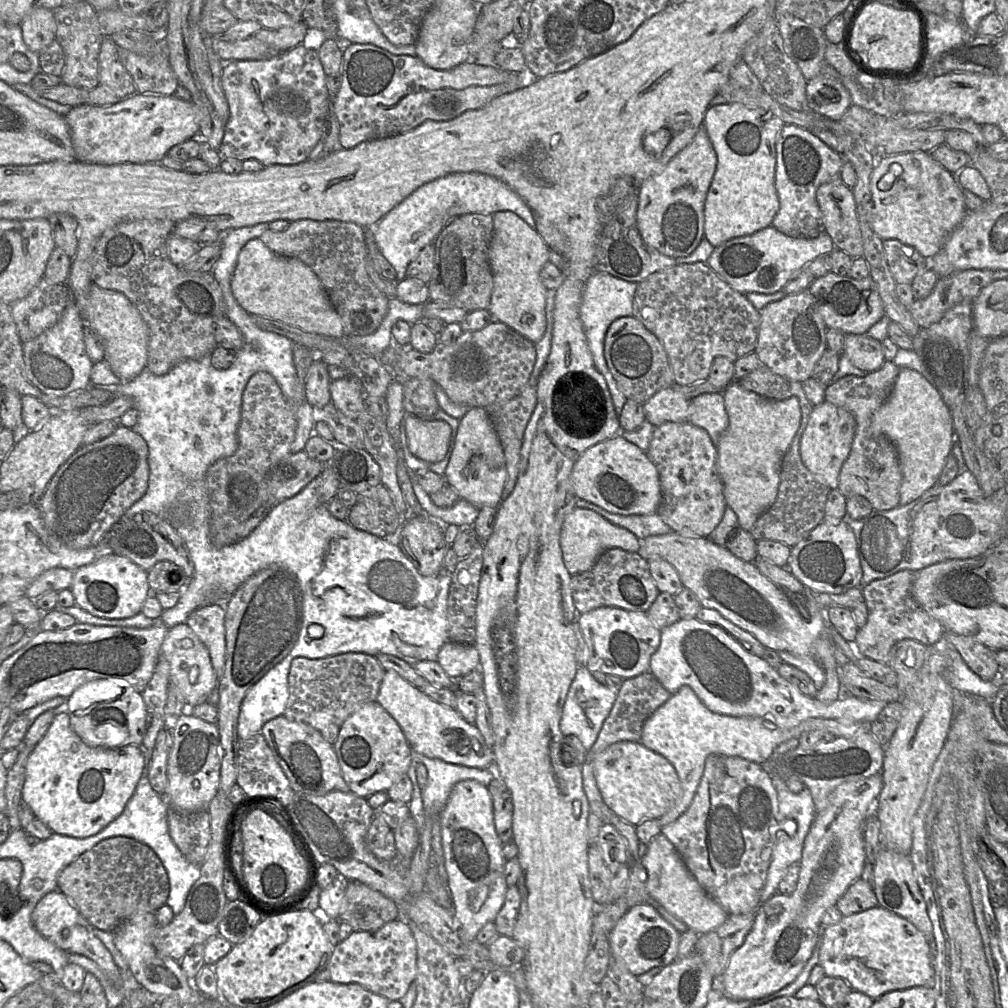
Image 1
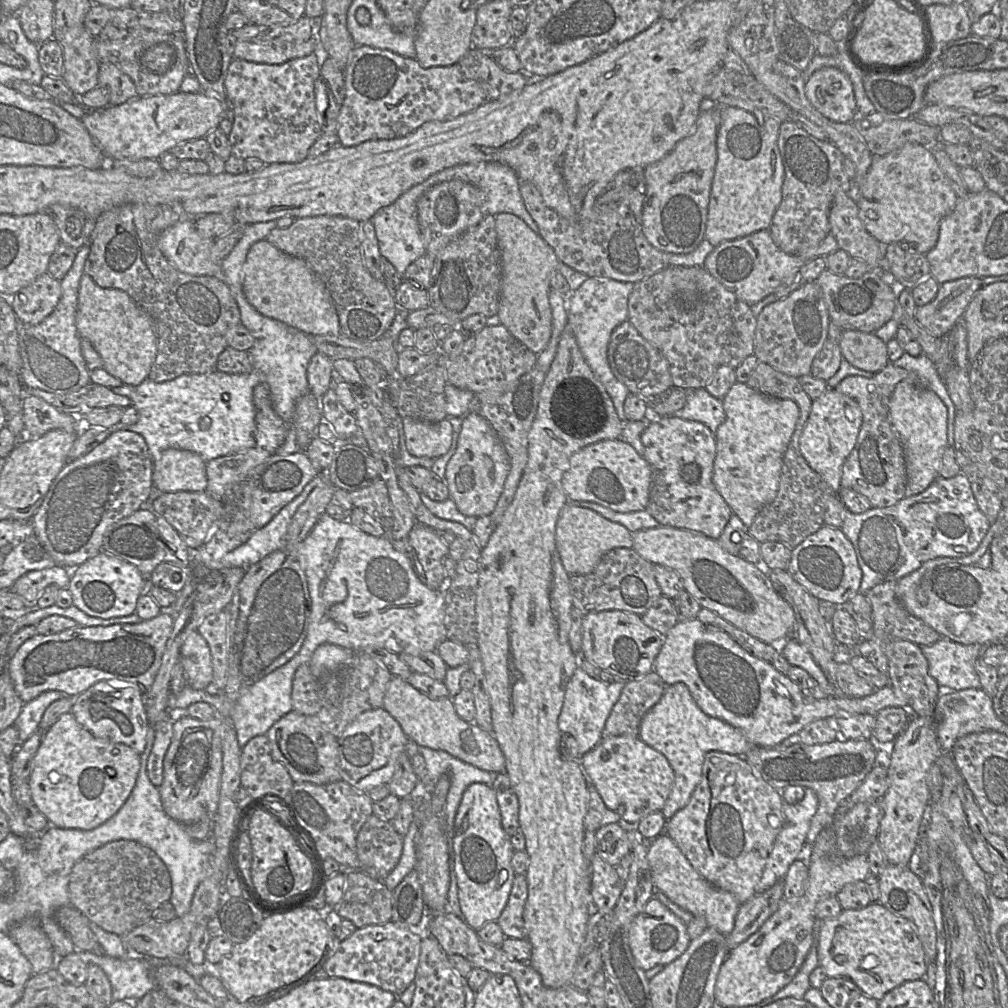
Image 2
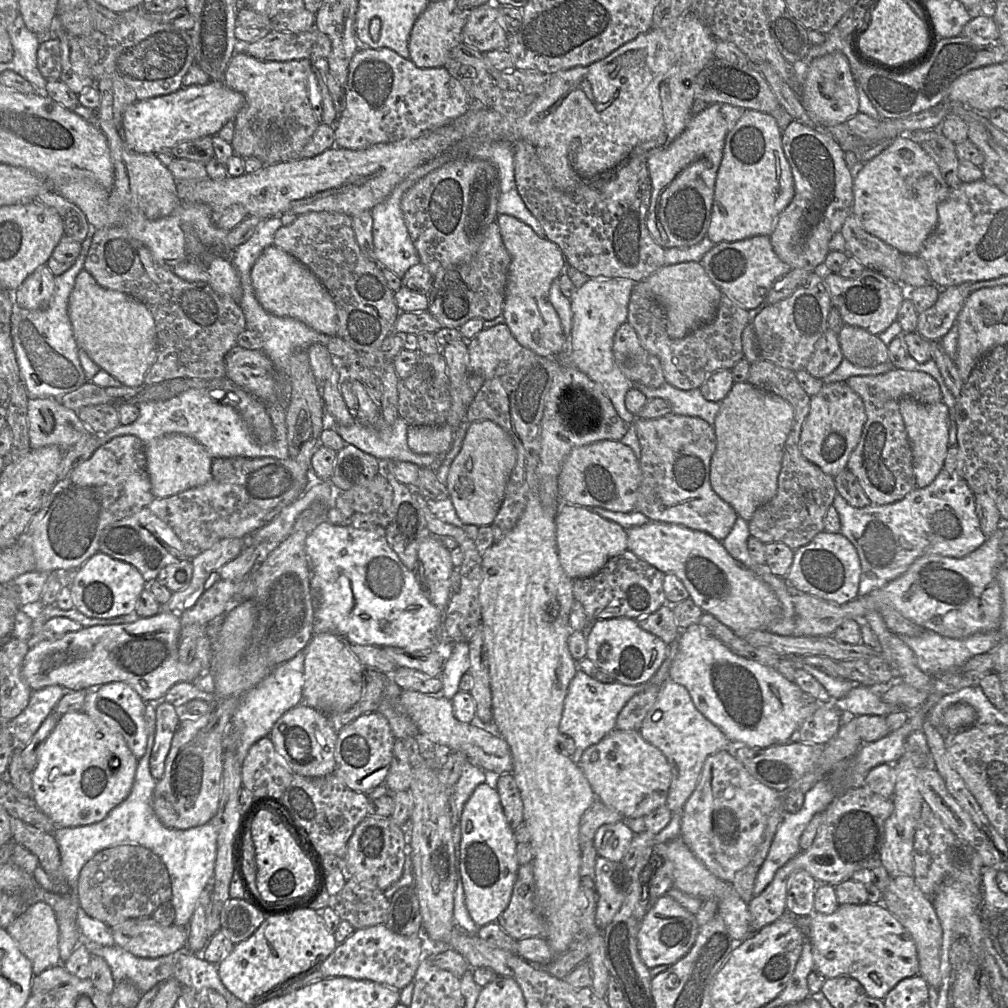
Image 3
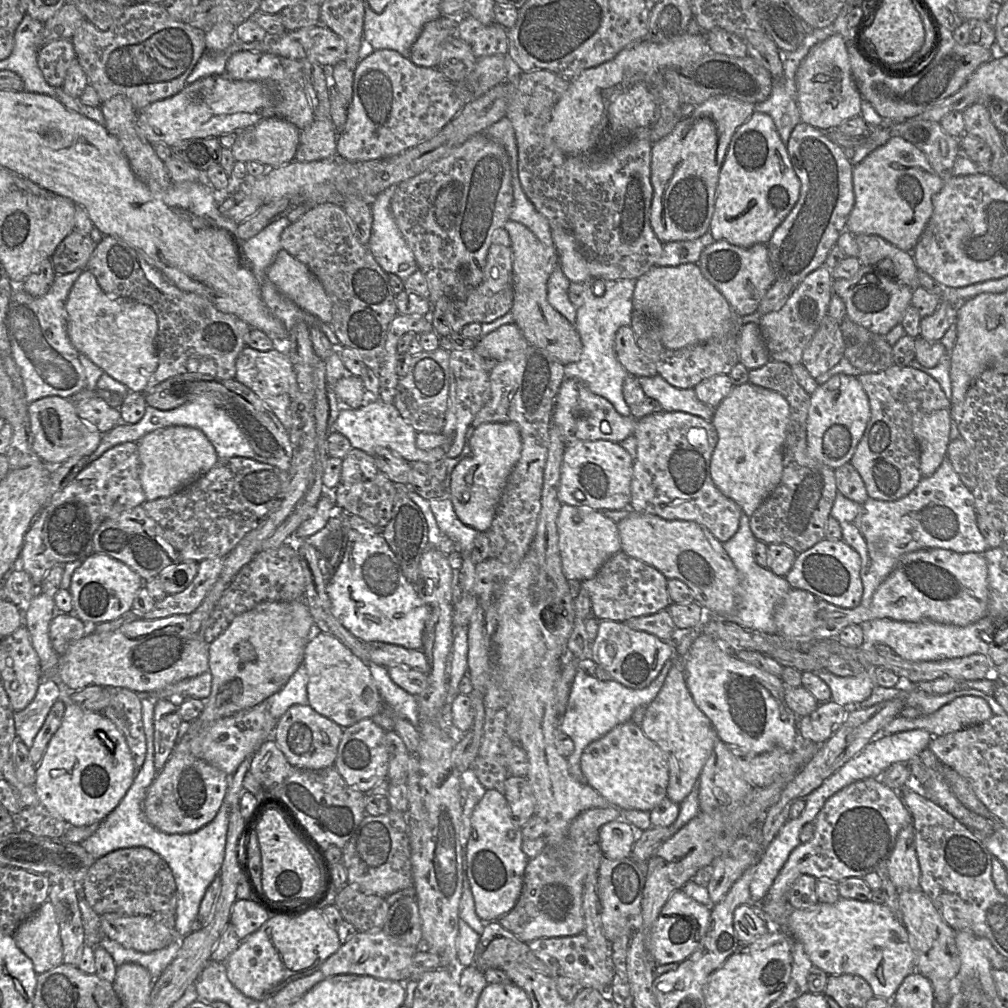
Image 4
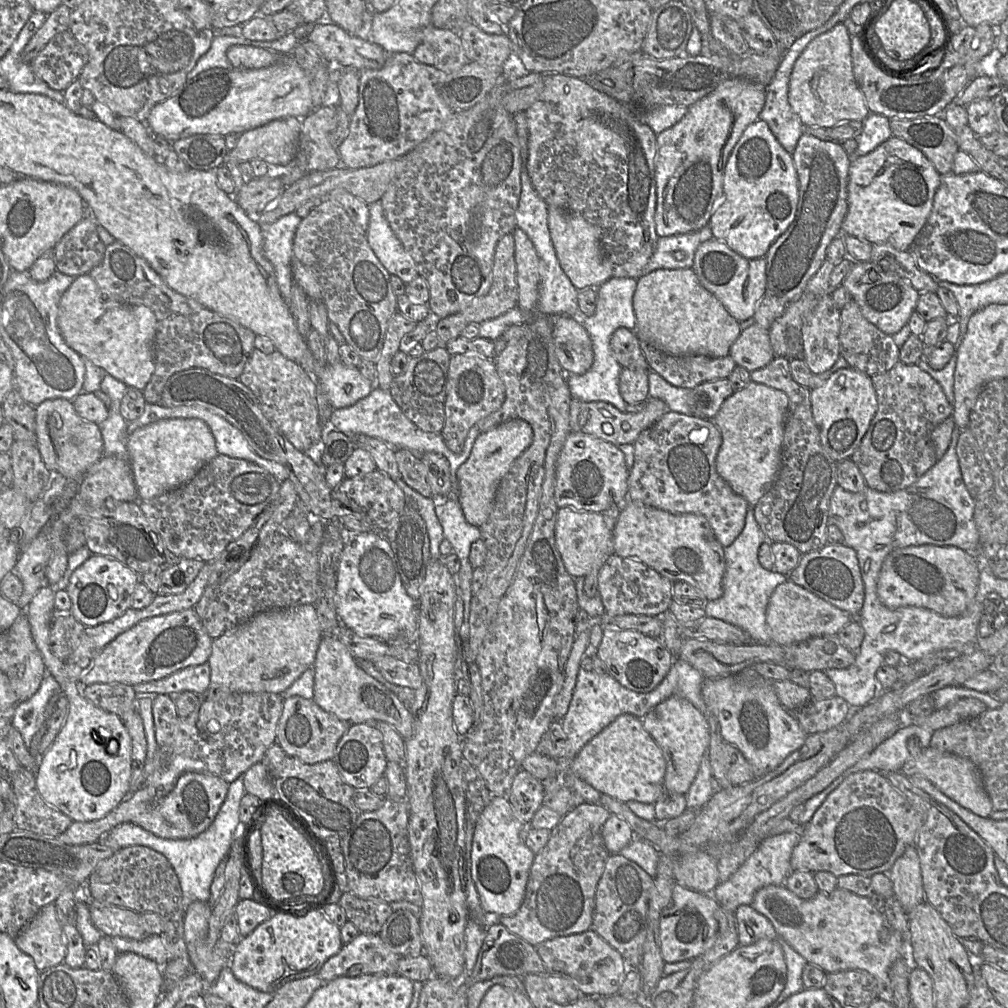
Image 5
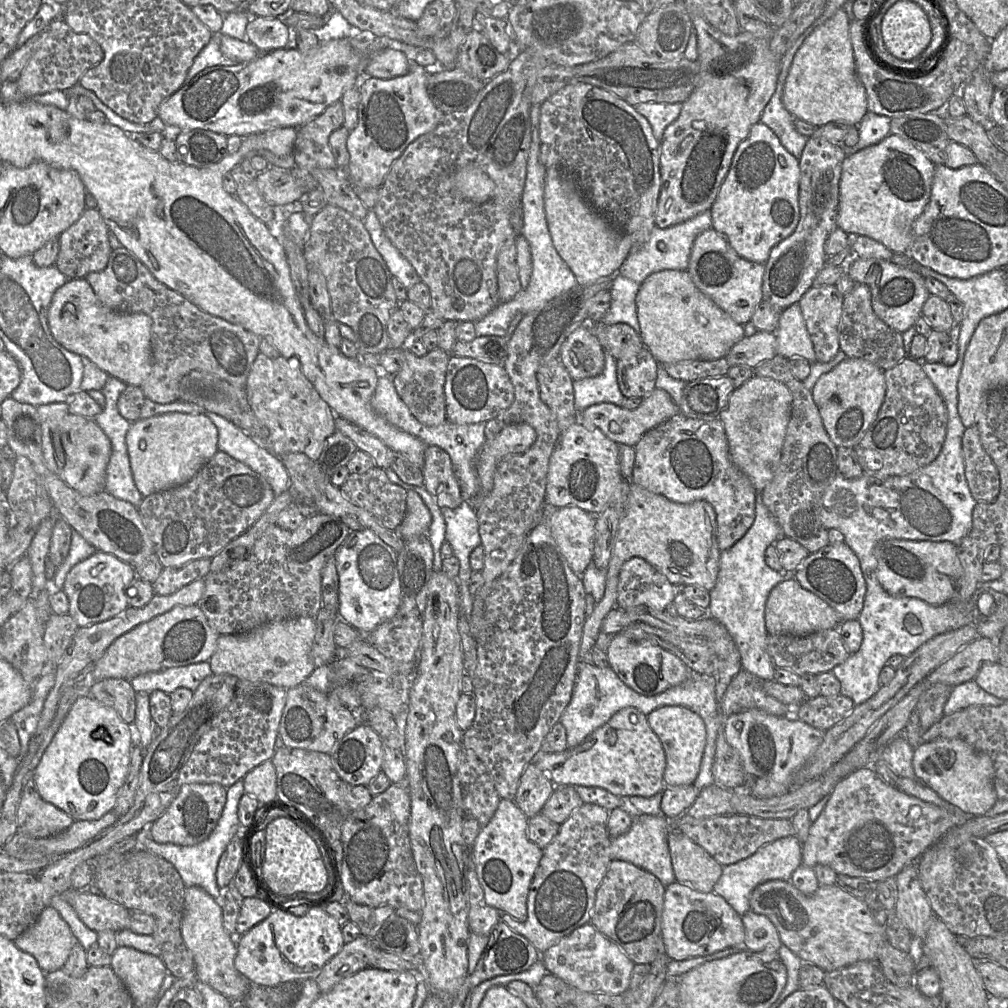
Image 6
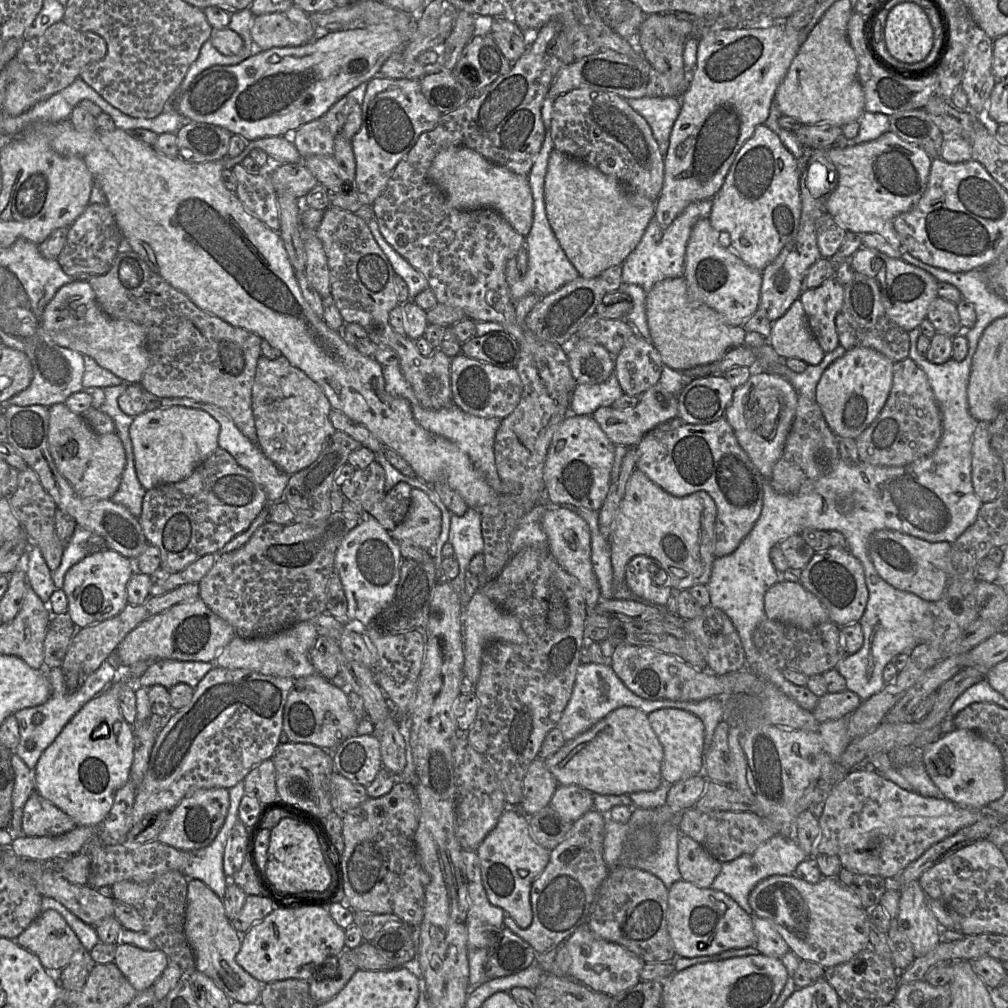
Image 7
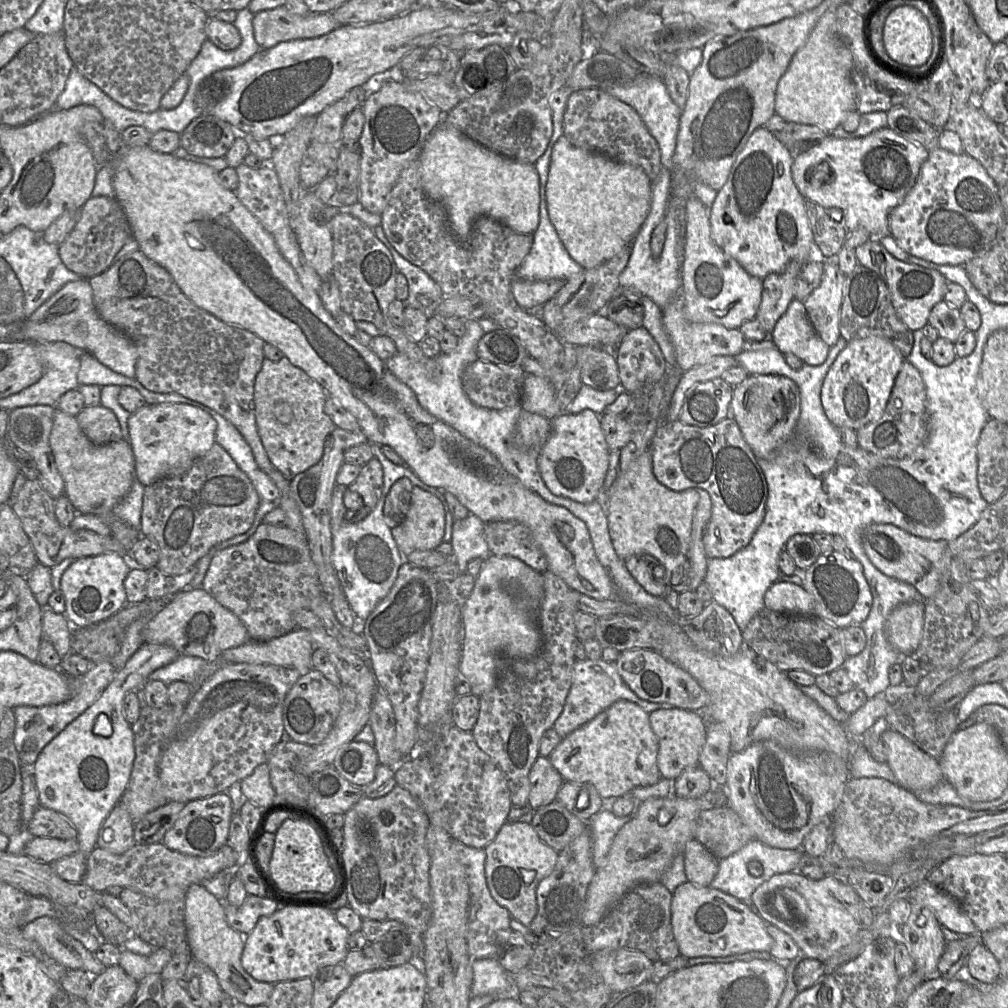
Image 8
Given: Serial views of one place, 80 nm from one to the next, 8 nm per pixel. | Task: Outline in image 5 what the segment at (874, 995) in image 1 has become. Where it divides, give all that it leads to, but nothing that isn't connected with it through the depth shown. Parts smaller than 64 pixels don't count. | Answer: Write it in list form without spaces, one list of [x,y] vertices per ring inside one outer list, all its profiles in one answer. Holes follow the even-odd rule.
[[[768,885],[755,893],[751,906],[771,922],[779,939],[788,943],[808,962],[807,964],[814,964],[825,973],[844,970],[867,971],[877,981],[878,998],[893,1003],[894,995],[888,972],[891,965],[904,955],[905,946],[901,935],[890,926],[884,914],[872,906],[868,898],[837,887],[829,893],[818,891],[813,898],[805,900],[784,885]]]

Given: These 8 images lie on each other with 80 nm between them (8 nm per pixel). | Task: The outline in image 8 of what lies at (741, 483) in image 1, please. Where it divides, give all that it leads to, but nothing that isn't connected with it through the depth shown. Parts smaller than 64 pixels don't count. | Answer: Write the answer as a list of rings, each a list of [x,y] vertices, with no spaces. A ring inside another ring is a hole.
[[[748,375],[733,390],[730,412],[757,459],[769,458],[783,444],[793,439],[801,413],[799,388],[785,376]]]

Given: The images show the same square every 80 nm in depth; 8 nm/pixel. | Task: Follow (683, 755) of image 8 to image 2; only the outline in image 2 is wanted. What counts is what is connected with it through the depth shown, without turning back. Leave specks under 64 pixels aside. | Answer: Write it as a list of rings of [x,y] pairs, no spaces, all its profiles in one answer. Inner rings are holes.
[[[676,683],[666,687],[658,703],[642,719],[640,739],[662,753],[674,771],[674,783],[662,809],[666,820],[671,819],[689,802],[702,778],[705,756],[710,751],[720,751],[743,756],[752,747],[746,736],[727,722],[705,714],[693,699],[688,687]]]

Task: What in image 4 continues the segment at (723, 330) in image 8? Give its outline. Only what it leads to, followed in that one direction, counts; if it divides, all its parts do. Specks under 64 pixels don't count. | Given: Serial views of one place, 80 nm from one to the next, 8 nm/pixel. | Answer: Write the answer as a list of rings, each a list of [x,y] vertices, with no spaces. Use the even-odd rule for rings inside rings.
[[[697,263],[653,266],[636,279],[633,309],[655,321],[660,340],[669,349],[680,349],[714,338],[725,330],[725,323],[732,316],[729,303],[703,276]]]

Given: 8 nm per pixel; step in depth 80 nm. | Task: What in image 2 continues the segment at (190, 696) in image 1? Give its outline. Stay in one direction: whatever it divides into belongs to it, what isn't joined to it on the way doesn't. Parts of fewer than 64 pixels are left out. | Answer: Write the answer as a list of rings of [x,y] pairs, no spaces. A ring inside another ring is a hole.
[[[198,631],[191,632],[180,648],[180,660],[186,672],[187,685],[196,690],[205,690],[213,681],[212,657],[208,643]]]

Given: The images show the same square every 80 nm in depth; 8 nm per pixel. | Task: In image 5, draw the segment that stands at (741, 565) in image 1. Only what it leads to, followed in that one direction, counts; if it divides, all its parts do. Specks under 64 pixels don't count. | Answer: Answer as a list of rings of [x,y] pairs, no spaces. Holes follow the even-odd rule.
[[[628,500],[613,530],[613,554],[637,559],[673,583],[686,582],[701,591],[708,601],[723,593],[724,547],[702,515],[673,514]]]

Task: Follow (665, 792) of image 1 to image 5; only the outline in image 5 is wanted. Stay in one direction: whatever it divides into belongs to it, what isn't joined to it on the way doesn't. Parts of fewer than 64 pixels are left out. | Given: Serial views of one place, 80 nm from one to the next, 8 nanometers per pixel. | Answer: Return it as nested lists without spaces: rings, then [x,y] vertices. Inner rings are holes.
[[[631,714],[620,715],[592,738],[570,762],[570,770],[601,794],[607,794],[623,803],[634,800],[641,803],[655,804],[665,792],[666,761],[663,752],[644,729],[642,719]]]

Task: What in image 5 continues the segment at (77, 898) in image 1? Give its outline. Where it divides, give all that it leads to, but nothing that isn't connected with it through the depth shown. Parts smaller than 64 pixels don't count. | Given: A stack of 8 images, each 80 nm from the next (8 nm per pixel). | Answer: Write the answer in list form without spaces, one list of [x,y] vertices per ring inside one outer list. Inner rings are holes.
[[[141,845],[117,850],[101,861],[86,882],[89,900],[130,909],[137,913],[157,913],[163,921],[161,938],[168,952],[168,960],[188,955],[184,939],[184,908],[179,879],[167,858]]]

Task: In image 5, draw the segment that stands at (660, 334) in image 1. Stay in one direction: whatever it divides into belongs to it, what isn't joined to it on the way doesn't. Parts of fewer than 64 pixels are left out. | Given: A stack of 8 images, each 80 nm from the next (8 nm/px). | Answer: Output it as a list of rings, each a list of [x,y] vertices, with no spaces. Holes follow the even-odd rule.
[[[640,341],[640,347],[649,370],[656,372],[676,387],[693,389],[705,381],[728,378],[737,365],[730,355],[724,357],[675,356],[660,351],[645,341]]]

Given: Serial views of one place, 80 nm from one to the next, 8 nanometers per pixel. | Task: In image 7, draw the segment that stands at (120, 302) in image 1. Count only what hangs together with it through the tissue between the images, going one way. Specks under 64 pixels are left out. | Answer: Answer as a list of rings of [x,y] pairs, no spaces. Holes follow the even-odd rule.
[[[75,280],[62,286],[46,306],[43,327],[55,344],[93,358],[99,366],[124,380],[139,383],[149,365],[145,329],[132,321],[106,315],[96,301],[87,280]]]

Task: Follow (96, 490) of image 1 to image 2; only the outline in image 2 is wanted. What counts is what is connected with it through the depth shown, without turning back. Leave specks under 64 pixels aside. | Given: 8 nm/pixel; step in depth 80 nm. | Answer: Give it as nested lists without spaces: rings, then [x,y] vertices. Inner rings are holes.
[[[116,430],[88,454],[66,463],[31,519],[38,541],[56,566],[74,570],[102,550],[104,536],[114,523],[143,509],[153,490],[153,462],[142,435],[128,430]]]

